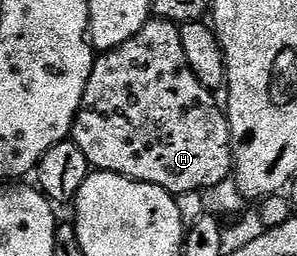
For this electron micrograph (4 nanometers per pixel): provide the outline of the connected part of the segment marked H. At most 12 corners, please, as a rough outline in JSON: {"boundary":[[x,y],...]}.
{"boundary":[[154,17],[94,61],[71,141],[174,196],[234,173],[229,120]]}

